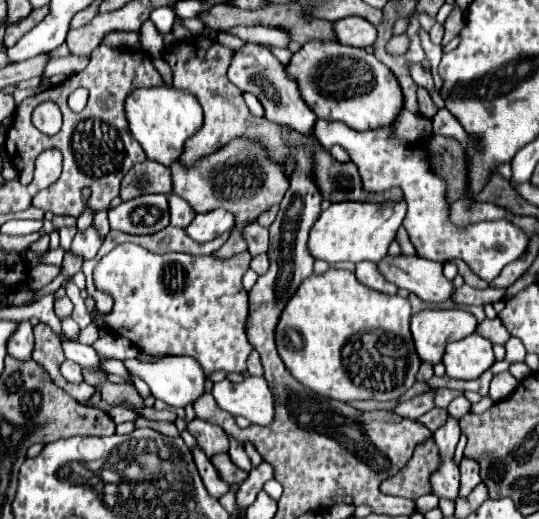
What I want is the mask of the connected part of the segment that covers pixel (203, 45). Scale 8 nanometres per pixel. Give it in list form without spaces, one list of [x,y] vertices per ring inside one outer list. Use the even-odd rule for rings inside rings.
[[[202,35],[178,41],[176,45],[164,51],[164,59],[168,61],[174,73],[172,85],[180,91],[194,93],[194,97],[204,109],[204,125],[192,139],[188,139],[180,163],[186,169],[190,169],[192,165],[196,165],[196,161],[220,151],[224,145],[228,145],[228,141],[236,137],[256,137],[256,141],[260,141],[260,145],[268,149],[268,157],[272,157],[276,163],[284,167],[286,177],[292,177],[292,169],[296,167],[296,161],[292,161],[292,151],[288,149],[288,145],[304,145],[304,141],[300,141],[300,137],[288,137],[288,141],[284,141],[286,129],[280,129],[280,125],[272,125],[266,117],[254,117],[248,111],[242,99],[242,91],[236,85],[232,85],[230,79],[226,77],[230,57],[232,57],[230,49]]]

